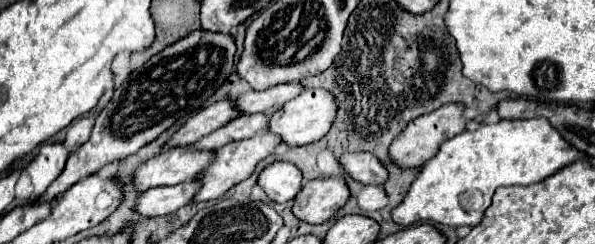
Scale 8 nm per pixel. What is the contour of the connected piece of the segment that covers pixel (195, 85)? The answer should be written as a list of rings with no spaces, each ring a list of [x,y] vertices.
[[[196,30],[150,58],[142,68],[132,72],[120,88],[114,90],[110,104],[106,104],[106,108],[98,114],[90,138],[70,154],[64,172],[46,188],[38,202],[52,202],[76,182],[96,174],[100,168],[116,160],[124,160],[126,156],[138,152],[174,122],[202,108],[216,88],[220,88],[232,74],[234,52],[236,46],[230,34],[210,34]]]

